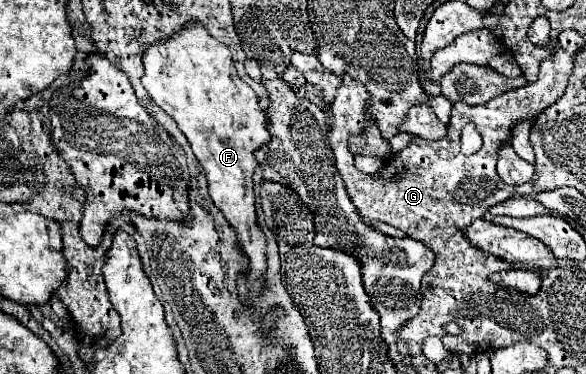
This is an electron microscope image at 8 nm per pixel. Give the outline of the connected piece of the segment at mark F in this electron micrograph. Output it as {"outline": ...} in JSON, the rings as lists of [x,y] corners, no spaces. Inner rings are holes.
{"outline":[[[191,21],[183,31],[147,45],[143,65],[143,87],[149,91],[153,103],[171,115],[189,139],[197,161],[205,169],[211,201],[235,227],[243,253],[251,259],[251,271],[237,281],[239,297],[247,301],[261,289],[267,267],[265,237],[257,227],[253,193],[253,171],[257,167],[253,153],[271,139],[259,99],[255,91],[239,79],[229,47],[213,39],[205,27],[199,27],[199,21]]]}

